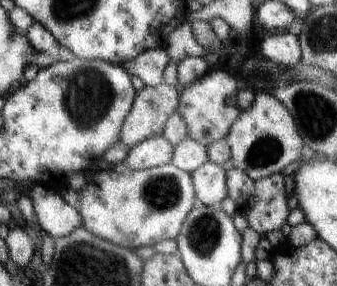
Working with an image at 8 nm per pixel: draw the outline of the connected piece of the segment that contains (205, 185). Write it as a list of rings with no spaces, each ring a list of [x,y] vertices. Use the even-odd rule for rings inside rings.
[[[208,161],[191,174],[200,204],[220,204],[227,195],[227,172],[222,165]]]

